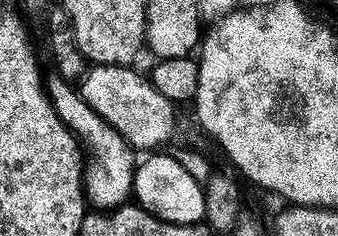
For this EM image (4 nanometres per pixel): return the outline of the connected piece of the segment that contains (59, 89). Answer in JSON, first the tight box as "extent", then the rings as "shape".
{"extent":[44,71,136,211],"shape":[[[52,71],[51,74],[49,72],[45,76],[44,84],[58,117],[81,144],[88,145],[92,155],[85,164],[83,172],[83,192],[87,202],[98,211],[109,211],[125,204],[133,192],[136,168],[133,149],[110,124],[88,107],[81,94],[76,92],[75,88],[73,91],[71,82],[57,71]]]}

